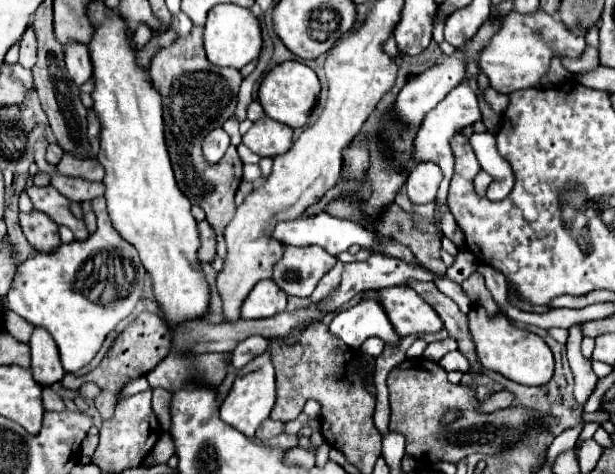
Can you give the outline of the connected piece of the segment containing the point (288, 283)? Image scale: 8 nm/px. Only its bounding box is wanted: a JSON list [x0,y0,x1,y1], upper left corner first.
[274,245,336,297]

